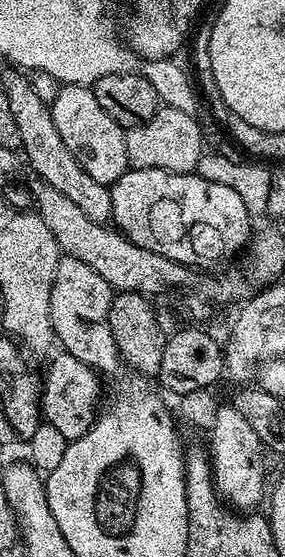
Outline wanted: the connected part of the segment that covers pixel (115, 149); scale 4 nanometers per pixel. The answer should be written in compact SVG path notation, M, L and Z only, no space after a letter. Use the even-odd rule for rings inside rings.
M61 85L58 99L54 99L50 108L54 127L58 127L58 135L62 135L62 143L70 147L70 155L78 159L90 179L98 179L98 183L111 187L122 174L128 172L130 166L124 138L126 130L123 125L110 119L106 111L102 111L102 106L89 86Z

